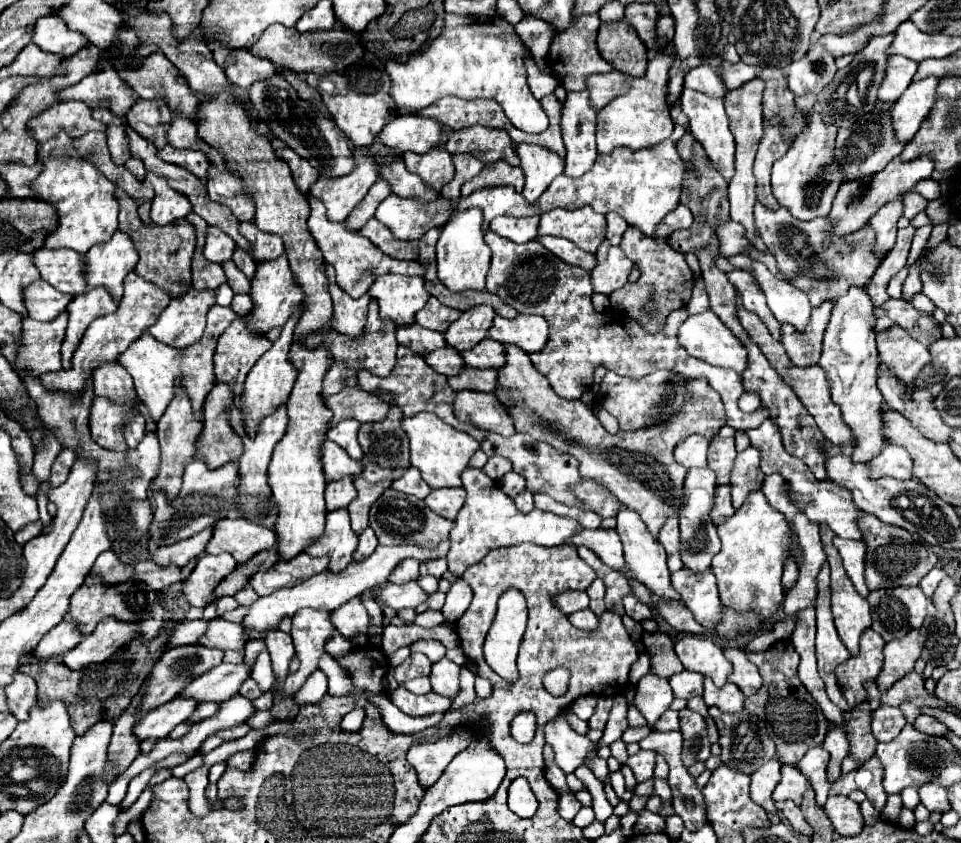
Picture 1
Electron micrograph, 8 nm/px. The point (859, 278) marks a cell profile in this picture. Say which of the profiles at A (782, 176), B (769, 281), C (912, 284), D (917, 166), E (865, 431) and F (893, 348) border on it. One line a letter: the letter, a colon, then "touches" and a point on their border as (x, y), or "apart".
A: touches (800, 219)
B: touches (801, 291)
C: apart
D: touches (846, 233)
E: touches (848, 289)
F: apart

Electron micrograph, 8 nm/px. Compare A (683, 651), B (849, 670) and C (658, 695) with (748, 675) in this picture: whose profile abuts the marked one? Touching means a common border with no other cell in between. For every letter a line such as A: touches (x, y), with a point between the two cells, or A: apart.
A: touches (730, 662)
B: apart
C: apart

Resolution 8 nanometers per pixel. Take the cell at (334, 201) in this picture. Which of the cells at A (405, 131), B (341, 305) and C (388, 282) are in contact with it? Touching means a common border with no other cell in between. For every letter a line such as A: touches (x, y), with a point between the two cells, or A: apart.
A: touches (383, 144)
B: apart
C: apart

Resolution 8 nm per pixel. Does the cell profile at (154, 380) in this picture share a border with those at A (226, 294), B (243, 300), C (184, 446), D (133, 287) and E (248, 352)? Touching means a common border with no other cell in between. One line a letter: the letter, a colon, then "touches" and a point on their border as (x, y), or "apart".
A: touches (222, 305)
B: touches (233, 311)
C: touches (188, 400)
D: touches (129, 346)
E: touches (216, 347)

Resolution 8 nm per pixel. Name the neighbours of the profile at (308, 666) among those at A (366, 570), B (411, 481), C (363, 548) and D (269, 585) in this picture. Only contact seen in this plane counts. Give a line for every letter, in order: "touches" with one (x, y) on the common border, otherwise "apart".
A: touches (310, 607)
B: apart
C: apart
D: apart

